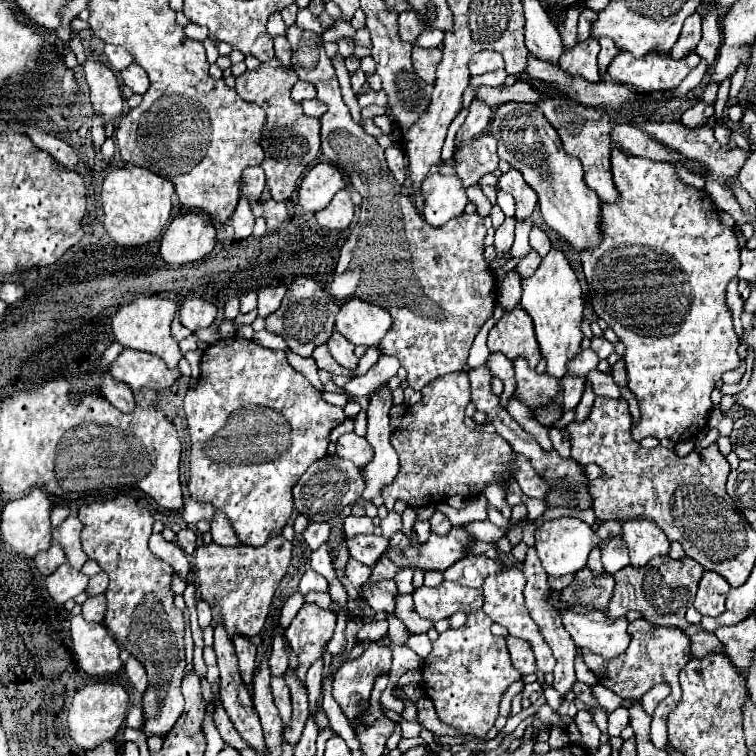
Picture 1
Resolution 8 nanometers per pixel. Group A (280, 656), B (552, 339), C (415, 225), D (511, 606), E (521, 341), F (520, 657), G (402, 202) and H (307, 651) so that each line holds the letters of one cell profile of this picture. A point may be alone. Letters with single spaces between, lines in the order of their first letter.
A
B
C G
D
E
F
H

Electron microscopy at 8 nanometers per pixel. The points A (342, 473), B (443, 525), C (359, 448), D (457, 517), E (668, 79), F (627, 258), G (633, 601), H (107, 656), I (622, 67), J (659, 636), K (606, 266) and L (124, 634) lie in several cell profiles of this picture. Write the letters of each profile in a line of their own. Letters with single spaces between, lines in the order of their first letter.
A
B
C
D
E I
F K
G
H
J
L

